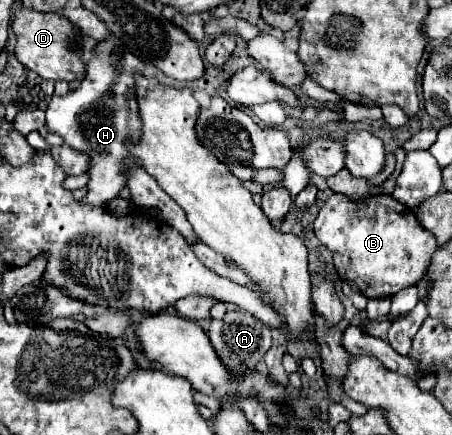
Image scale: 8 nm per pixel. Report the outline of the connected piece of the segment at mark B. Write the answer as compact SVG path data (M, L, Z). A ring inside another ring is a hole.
M334 193L318 211L314 233L334 253L340 279L358 285L368 299L392 297L404 287L416 285L436 251L434 235L420 225L406 205L390 195L352 201L342 193ZM372 217L376 217L376 223L370 221Z

